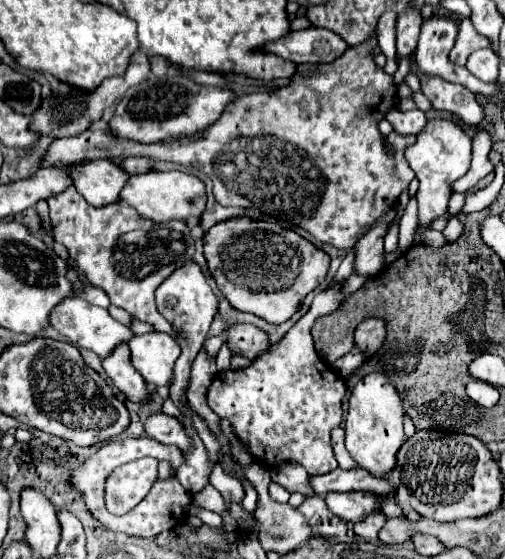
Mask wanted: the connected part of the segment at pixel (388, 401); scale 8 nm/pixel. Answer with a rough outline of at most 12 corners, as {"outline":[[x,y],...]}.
{"outline":[[382,373],[356,383],[344,419],[360,469],[388,479],[404,409]]}

